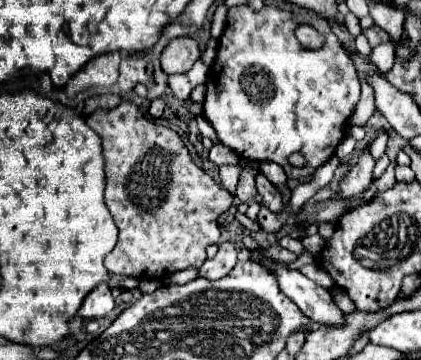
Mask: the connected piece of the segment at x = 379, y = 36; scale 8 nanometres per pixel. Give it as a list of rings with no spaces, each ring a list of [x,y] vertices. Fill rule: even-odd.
[[[372,25],[370,29],[366,29],[366,31],[364,31],[364,35],[368,37],[370,47],[376,47],[376,45],[380,45],[380,43],[388,43],[388,41],[392,41],[392,39],[390,39],[390,35],[388,35],[384,29],[380,29],[378,25]]]

